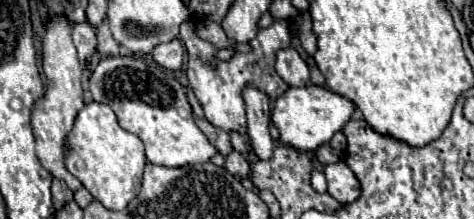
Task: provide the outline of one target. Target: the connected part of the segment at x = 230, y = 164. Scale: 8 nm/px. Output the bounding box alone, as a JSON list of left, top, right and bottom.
[224,150,250,180]

